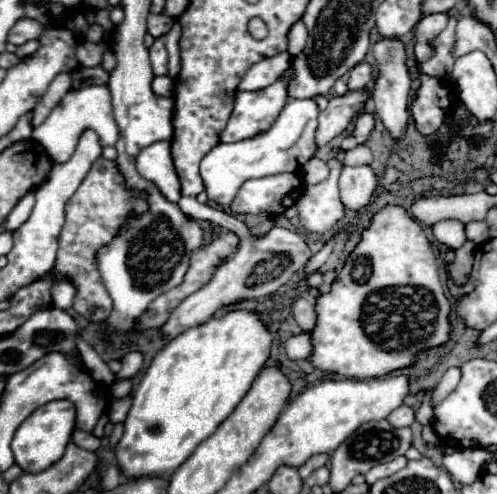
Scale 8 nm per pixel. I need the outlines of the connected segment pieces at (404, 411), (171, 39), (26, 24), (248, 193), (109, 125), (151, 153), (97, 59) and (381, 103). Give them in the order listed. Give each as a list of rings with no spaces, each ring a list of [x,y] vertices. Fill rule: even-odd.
[[[402,404],[400,408],[396,408],[396,410],[388,416],[388,422],[390,422],[392,426],[398,426],[398,428],[410,426],[410,424],[414,422],[414,410],[412,410],[410,406]]]
[[[176,22],[170,34],[164,34],[162,38],[156,40],[156,76],[166,76],[166,74],[176,76],[178,74],[180,70],[178,42],[180,42],[180,24]]]
[[[22,18],[22,20],[18,20],[18,22],[12,26],[12,30],[10,30],[10,34],[8,34],[8,42],[20,46],[20,44],[24,44],[24,42],[28,42],[28,40],[40,38],[42,30],[44,30],[44,26],[42,26],[38,20]]]
[[[292,172],[248,180],[238,190],[232,202],[232,212],[280,216],[296,202],[302,186],[302,178]]]
[[[86,86],[80,90],[70,90],[48,114],[48,118],[34,128],[32,138],[46,148],[54,162],[68,162],[76,150],[80,134],[88,128],[92,128],[100,136],[102,146],[114,146],[114,142],[118,140],[118,126],[112,116],[108,86]]]
[[[154,142],[144,148],[136,158],[136,168],[142,178],[158,186],[166,200],[180,200],[178,176],[174,174],[174,164],[170,162],[170,142]]]
[[[80,42],[78,46],[78,62],[80,66],[98,66],[102,62],[102,54],[106,52],[106,44],[94,42]]]
[[[380,38],[374,46],[372,46],[372,54],[374,54],[374,66],[378,68],[376,76],[374,76],[374,104],[376,104],[376,116],[384,122],[386,130],[394,136],[400,138],[406,122],[410,118],[408,112],[408,104],[410,104],[410,76],[408,76],[408,68],[406,68],[406,46],[402,44],[400,38]]]

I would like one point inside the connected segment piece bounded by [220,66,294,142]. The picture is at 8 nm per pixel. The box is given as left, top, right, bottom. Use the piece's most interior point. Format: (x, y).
(254, 112)

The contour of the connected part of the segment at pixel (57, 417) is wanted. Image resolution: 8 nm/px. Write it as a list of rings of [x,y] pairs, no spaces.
[[[54,400],[38,410],[34,410],[16,430],[16,436],[12,440],[12,452],[16,458],[16,464],[24,472],[42,472],[48,466],[52,466],[58,458],[62,458],[66,444],[72,438],[72,432],[76,428],[76,406],[70,400]]]

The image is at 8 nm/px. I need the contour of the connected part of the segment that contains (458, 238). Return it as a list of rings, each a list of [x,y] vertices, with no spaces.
[[[442,220],[442,222],[434,224],[432,234],[440,244],[444,244],[446,248],[452,248],[452,250],[458,250],[466,242],[464,224],[458,220]]]

